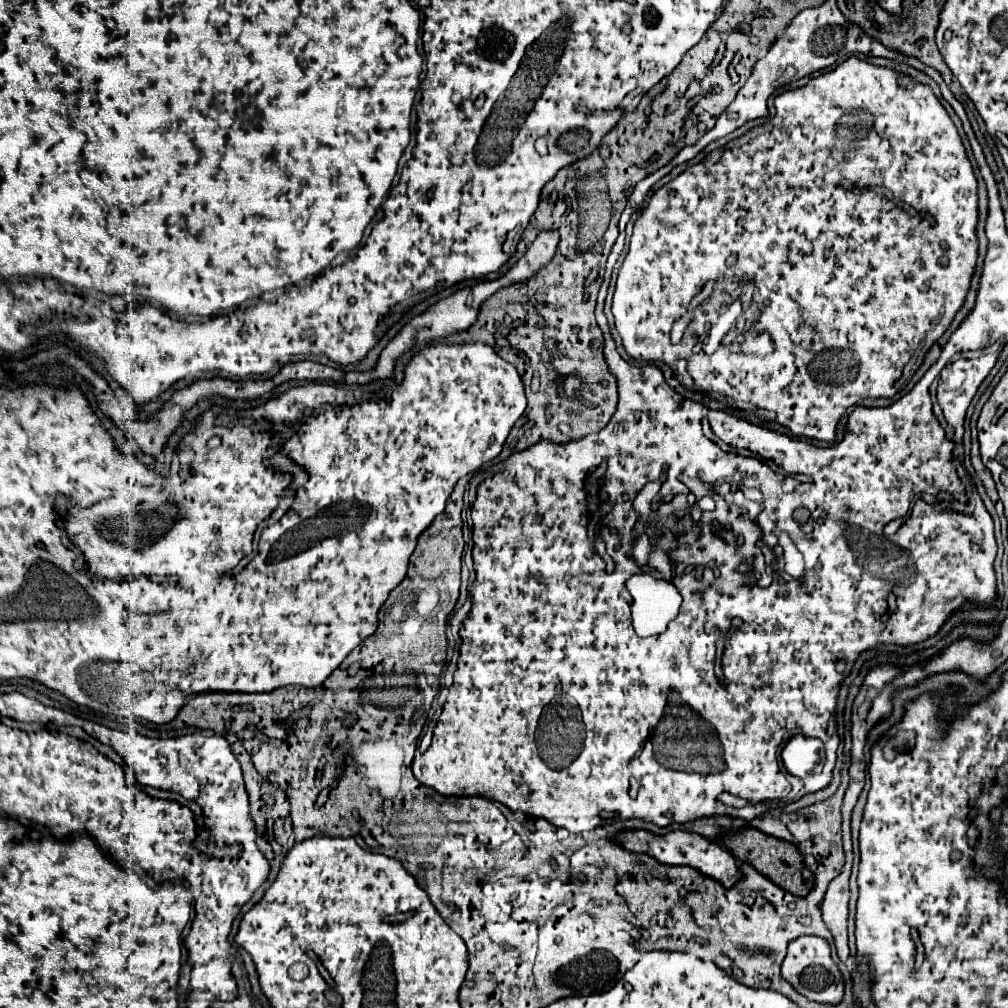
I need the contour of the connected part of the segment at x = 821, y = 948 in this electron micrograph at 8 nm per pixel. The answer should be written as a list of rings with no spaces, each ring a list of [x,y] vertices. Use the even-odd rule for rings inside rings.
[[[805,935],[799,937],[795,941],[789,943],[787,949],[787,957],[783,961],[781,967],[781,975],[801,993],[805,995],[809,1001],[817,1001],[817,1003],[831,1003],[837,1005],[843,999],[843,975],[839,971],[839,967],[835,965],[835,961],[831,959],[831,951],[829,951],[829,943],[821,937],[815,935]]]

